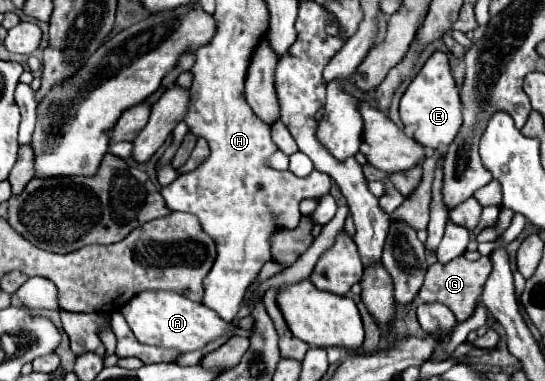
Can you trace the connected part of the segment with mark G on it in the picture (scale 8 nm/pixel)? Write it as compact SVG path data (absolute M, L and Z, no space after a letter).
M460 256L452 262L448 262L448 264L436 262L426 270L426 280L424 280L424 286L420 288L418 298L426 304L438 302L438 304L448 306L454 312L456 320L464 322L472 316L476 300L482 294L482 286L484 286L486 278L490 275L490 270L492 270L492 264L488 256L482 256L477 261L469 261L464 256Z

